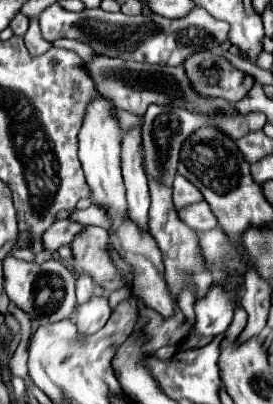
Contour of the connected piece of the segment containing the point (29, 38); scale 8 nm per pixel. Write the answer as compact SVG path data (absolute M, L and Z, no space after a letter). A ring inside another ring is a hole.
M32 17L30 19L30 29L26 31L24 35L24 43L26 43L26 49L30 55L42 55L46 53L52 45L48 41L42 39L40 35L40 27L38 27L38 17Z

